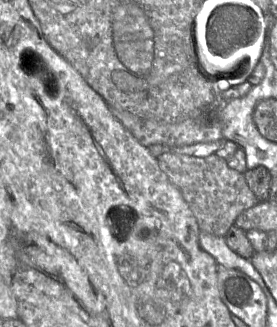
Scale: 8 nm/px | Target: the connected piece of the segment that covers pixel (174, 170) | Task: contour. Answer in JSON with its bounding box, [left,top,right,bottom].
[157,151,259,237]

